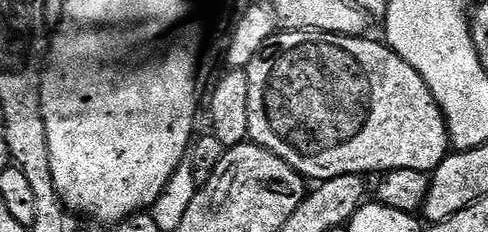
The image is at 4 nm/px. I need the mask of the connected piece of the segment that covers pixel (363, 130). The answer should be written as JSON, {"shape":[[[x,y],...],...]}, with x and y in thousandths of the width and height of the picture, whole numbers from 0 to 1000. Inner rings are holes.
{"shape":[[[576,138],[564,190],[520,250],[504,302],[512,341],[510,595],[523,621],[576,677],[596,728],[609,728],[617,763],[639,789],[674,780],[693,754],[756,754],[754,746],[785,754],[809,728],[865,737],[879,754],[891,746],[895,720],[916,685],[922,655],[918,534],[910,526],[910,483],[904,478],[902,453],[889,427],[881,375],[873,375],[865,323],[857,323],[857,306],[848,306],[848,289],[840,289],[840,272],[832,272],[832,254],[824,254],[807,216],[795,207],[785,172],[754,172],[752,155],[695,159],[682,142]]]}

